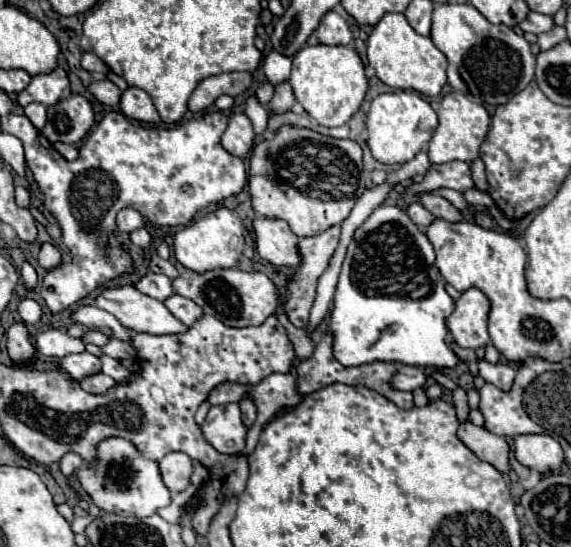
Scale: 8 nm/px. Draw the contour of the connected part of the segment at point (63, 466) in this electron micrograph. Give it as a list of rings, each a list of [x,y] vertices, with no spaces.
[[[68,452],[68,454],[64,454],[62,456],[62,460],[60,460],[60,470],[62,470],[62,474],[64,474],[64,478],[66,478],[66,482],[70,484],[70,476],[82,466],[82,458],[76,454],[76,452]]]

